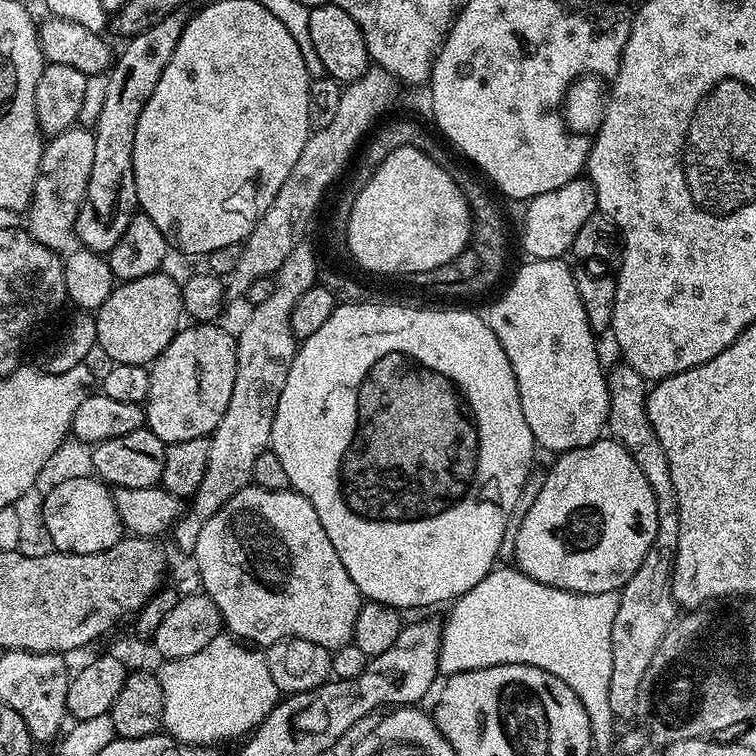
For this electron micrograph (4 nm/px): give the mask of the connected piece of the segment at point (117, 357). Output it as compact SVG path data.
M165 271L148 274L142 278L136 278L119 283L113 287L110 297L95 311L96 343L99 351L103 351L111 363L124 365L151 365L160 356L162 350L169 345L179 331L183 315L181 302L181 290L178 280L166 275Z

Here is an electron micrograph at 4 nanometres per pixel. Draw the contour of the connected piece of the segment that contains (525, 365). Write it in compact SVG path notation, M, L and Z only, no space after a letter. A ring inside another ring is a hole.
M529 259L524 263L528 264L517 270L508 289L486 312L488 325L502 350L506 350L506 358L510 358L522 402L522 414L537 445L541 449L549 448L552 454L590 446L605 435L608 423L608 378L605 365L600 365L600 352L596 349L597 333L593 332L586 318L573 269L568 269L563 259Z

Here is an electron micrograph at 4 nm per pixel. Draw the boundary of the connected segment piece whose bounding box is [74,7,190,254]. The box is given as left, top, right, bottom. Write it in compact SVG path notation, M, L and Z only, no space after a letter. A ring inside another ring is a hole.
M187 7L178 8L166 14L162 22L154 22L150 30L131 37L106 73L102 114L98 114L94 125L94 166L90 166L90 182L86 182L84 201L76 215L74 236L81 248L101 254L111 252L126 232L126 226L130 226L132 217L137 215L134 134L138 130L138 118L142 118L142 110L182 38L189 15Z

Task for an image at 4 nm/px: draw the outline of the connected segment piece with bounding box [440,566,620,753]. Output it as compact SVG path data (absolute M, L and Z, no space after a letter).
M497 567L451 605L452 613L442 624L440 672L450 677L499 664L525 664L546 670L578 694L590 718L593 749L597 753L612 752L618 739L618 721L610 710L612 657L603 656L596 648L576 652L572 643L591 636L611 637L619 601L619 592L583 596L546 586L515 567Z

